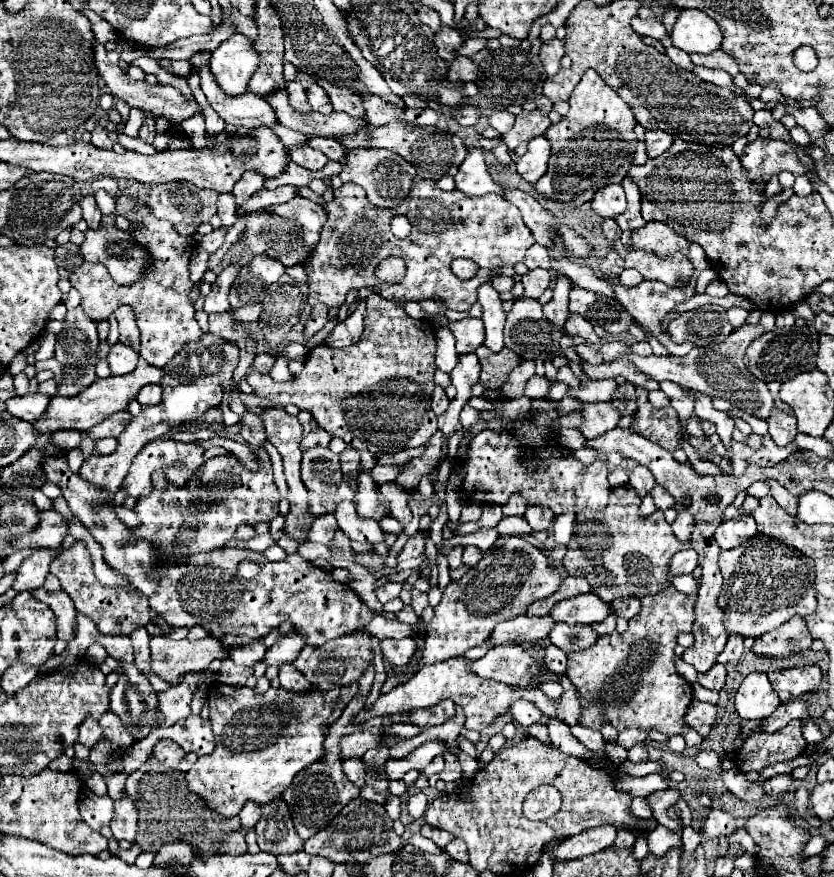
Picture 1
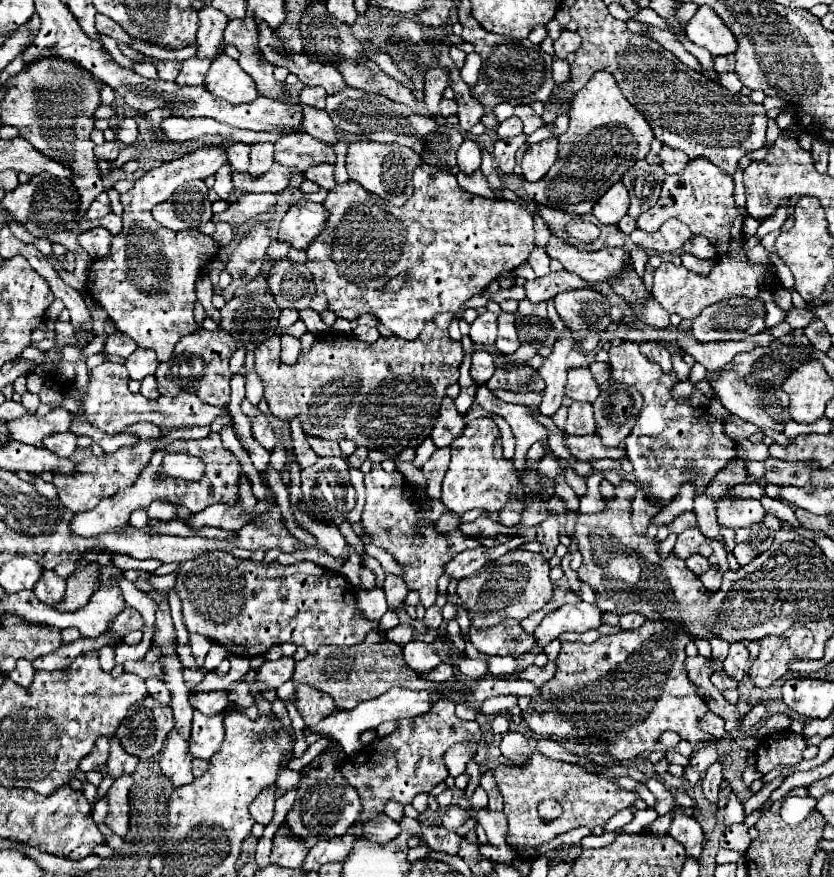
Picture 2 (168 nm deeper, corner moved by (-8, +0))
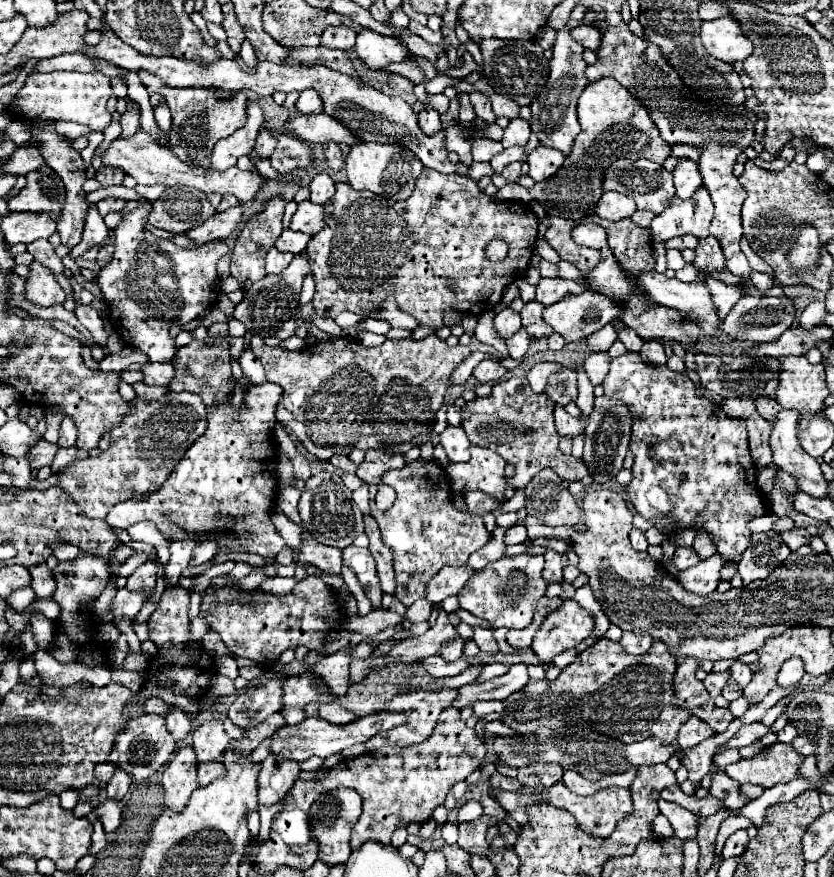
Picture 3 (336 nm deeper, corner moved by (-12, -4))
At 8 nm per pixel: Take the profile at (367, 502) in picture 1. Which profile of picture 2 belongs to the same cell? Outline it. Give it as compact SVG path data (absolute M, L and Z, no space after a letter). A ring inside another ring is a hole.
M373 463L373 469L365 475L365 487L367 487L367 499L365 499L365 511L361 525L371 535L371 541L385 551L389 551L395 561L403 567L403 581L407 583L409 591L419 593L419 603L429 609L435 603L437 597L437 579L443 573L443 563L447 559L453 559L457 553L465 549L479 547L479 539L465 535L461 529L455 531L437 531L435 521L427 519L423 515L423 509L419 505L419 499L411 485L405 481L401 473L387 473L381 469L381 463ZM413 535L423 537L423 545L417 547L411 539Z

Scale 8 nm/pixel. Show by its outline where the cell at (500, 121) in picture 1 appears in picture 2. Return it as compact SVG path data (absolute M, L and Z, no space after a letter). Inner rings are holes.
M515 117L505 119L497 127L497 137L499 139L509 139L509 137L515 137L519 133L523 133L523 123L521 123L521 119L515 119Z

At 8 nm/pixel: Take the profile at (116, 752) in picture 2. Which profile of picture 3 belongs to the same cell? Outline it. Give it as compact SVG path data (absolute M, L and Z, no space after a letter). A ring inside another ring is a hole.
M115 769L111 781L107 783L107 795L111 799L123 799L129 791L131 785L131 775L125 769Z

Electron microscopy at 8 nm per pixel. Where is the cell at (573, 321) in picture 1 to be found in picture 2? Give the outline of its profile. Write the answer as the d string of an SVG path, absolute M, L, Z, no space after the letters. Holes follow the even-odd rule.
M623 341L617 347L611 347L609 354L609 381L611 383L625 383L625 385L633 385L641 395L643 395L643 407L641 413L637 417L637 423L631 431L631 435L625 439L625 453L627 459L631 461L634 469L635 477L645 493L645 497L661 507L667 507L681 491L681 485L685 483L693 483L695 485L695 495L705 493L705 489L709 487L709 483L713 481L713 477L731 461L737 457L735 453L735 441L729 439L725 435L723 423L719 419L715 419L709 411L701 411L699 407L693 407L689 401L679 401L673 397L673 385L679 383L675 371L671 369L671 373L663 373L663 369L645 359L639 351L639 345L635 341Z

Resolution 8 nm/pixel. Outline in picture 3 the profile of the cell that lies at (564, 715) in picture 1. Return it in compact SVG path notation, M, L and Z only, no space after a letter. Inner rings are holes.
M411 689L411 691L403 693L403 695L397 695L393 701L389 701L389 703L385 705L385 709L389 709L389 711L405 711L407 717L409 717L407 723L401 725L401 727L391 729L391 731L381 731L381 733L373 735L373 737L367 741L367 749L373 751L373 749L379 749L379 747L383 747L383 745L401 745L401 747L405 747L405 745L411 745L411 743L421 743L421 741L425 741L425 739L431 735L431 731L433 731L433 727L435 727L435 723L437 723L437 719L439 719L439 713L441 713L445 707L451 707L453 701L457 699L457 695L459 695L459 689L439 689L439 691Z

